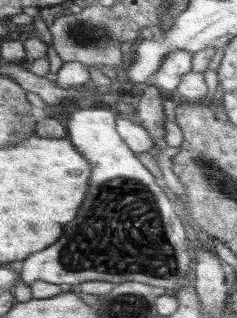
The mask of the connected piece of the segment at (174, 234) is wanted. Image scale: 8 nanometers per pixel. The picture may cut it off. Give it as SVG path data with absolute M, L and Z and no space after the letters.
M98 106L91 109L78 109L74 110L71 114L67 116L68 123L66 127L67 138L72 141L75 145L75 149L79 151L79 154L91 164L91 178L89 178L89 190L85 192L85 198L83 198L83 204L81 208L77 210L77 216L73 218L73 224L67 224L61 238L47 246L45 250L40 250L38 253L30 254L24 261L23 267L20 272L19 282L27 282L27 284L33 284L36 280L44 280L45 282L50 282L51 284L73 284L76 285L82 282L91 281L101 281L101 282L112 282L114 284L123 282L125 280L138 280L142 283L147 283L147 286L159 286L165 288L165 290L171 294L175 295L176 291L184 286L183 280L188 281L192 277L191 270L189 269L189 263L191 259L189 258L190 252L187 251L188 239L185 237L187 234L187 226L184 220L181 220L181 213L176 208L174 201L165 195L163 189L155 183L155 177L151 174L151 171L138 159L123 139L119 136L116 129L116 119L117 115L108 108Z

